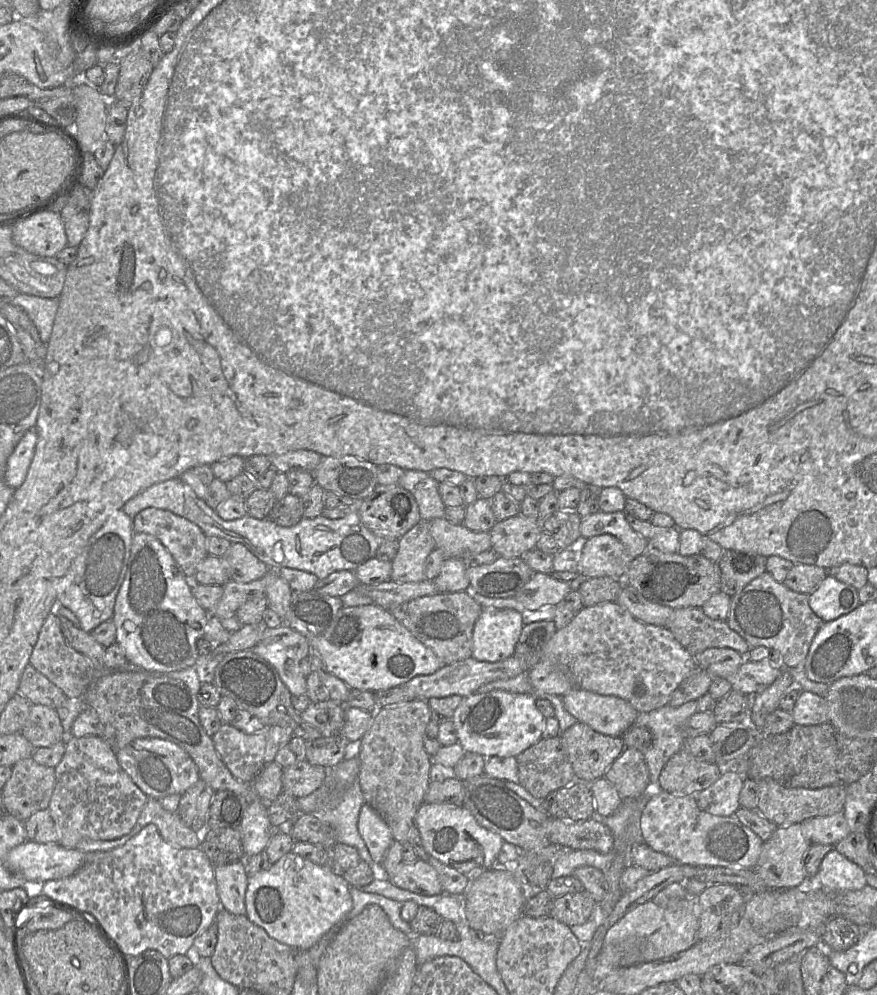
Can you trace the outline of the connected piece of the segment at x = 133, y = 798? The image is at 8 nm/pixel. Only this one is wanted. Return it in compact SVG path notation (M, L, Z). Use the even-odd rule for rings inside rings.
M100 736L66 737L66 749L55 769L55 786L48 806L59 844L76 848L83 839L114 840L128 834L148 796L120 766L116 752Z

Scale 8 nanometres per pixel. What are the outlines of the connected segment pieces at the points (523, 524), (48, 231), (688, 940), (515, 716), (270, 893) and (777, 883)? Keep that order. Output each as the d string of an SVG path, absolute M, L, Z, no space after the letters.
M523 515L496 521L489 531L492 550L505 558L518 558L529 550L536 548L542 533L541 520Z
M52 211L38 213L12 227L14 243L29 253L56 257L68 244L61 214Z
M698 896L680 901L677 908L664 908L653 900L642 903L626 913L606 933L600 952L604 976L618 968L652 962L685 952L698 942L700 904Z
M503 690L463 697L452 717L458 743L466 752L477 753L485 758L518 756L542 739L546 718L536 707L536 699L533 694Z
M291 851L272 864L268 870L248 875L246 916L277 941L295 950L309 950L332 927L346 919L353 907L350 887L342 875L334 873L327 865L315 864Z
M803 823L778 826L773 835L763 842L762 850L754 870L769 889L784 889L802 886L807 878L805 855L811 840L803 834Z

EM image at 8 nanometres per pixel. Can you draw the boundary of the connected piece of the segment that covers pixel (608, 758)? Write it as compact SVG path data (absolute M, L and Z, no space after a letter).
M579 721L559 738L579 782L591 783L604 777L626 749L622 737L603 735Z

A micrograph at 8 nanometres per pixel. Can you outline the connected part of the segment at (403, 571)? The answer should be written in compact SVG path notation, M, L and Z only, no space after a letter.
M421 521L398 539L399 548L392 562L390 580L397 583L419 582L425 579L424 564L427 556L436 548L430 534L428 521Z

